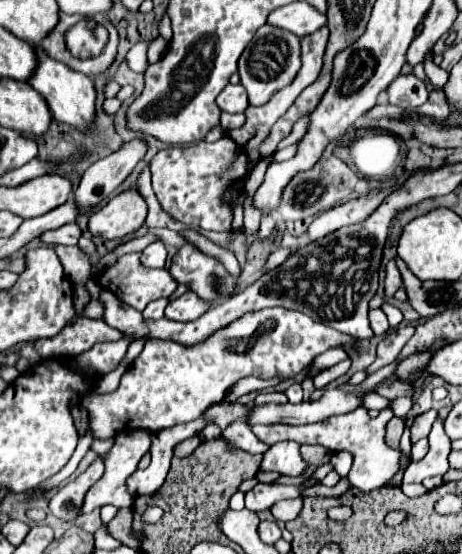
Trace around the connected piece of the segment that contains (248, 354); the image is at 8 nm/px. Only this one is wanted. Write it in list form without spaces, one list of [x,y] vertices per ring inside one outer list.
[[[265,308],[249,312],[227,328],[215,332],[203,344],[185,348],[169,340],[147,340],[141,354],[123,374],[119,388],[109,394],[91,390],[81,400],[89,412],[89,430],[93,438],[109,440],[125,430],[145,430],[155,434],[177,424],[199,418],[209,406],[221,402],[227,390],[241,378],[293,378],[329,348],[359,352],[357,338],[323,326],[297,310]]]

